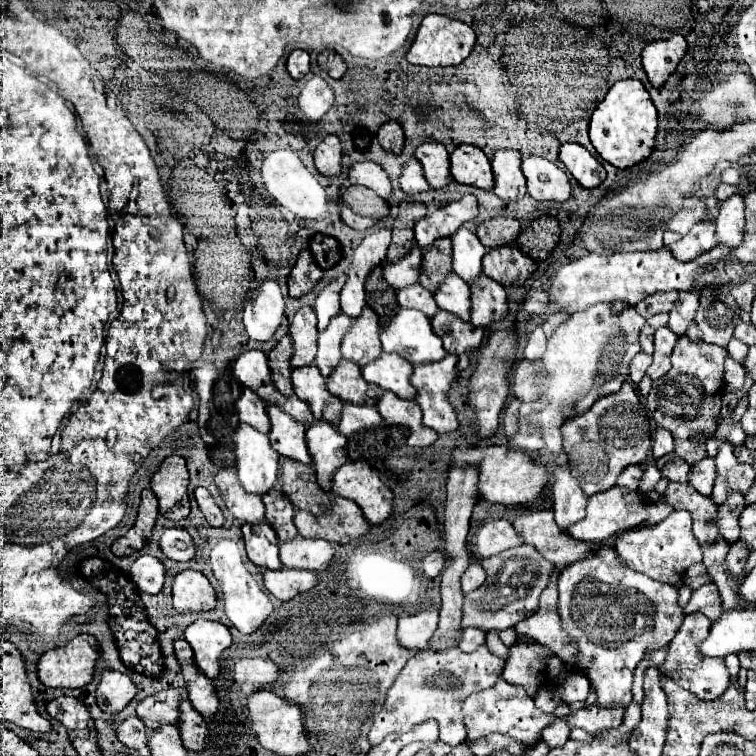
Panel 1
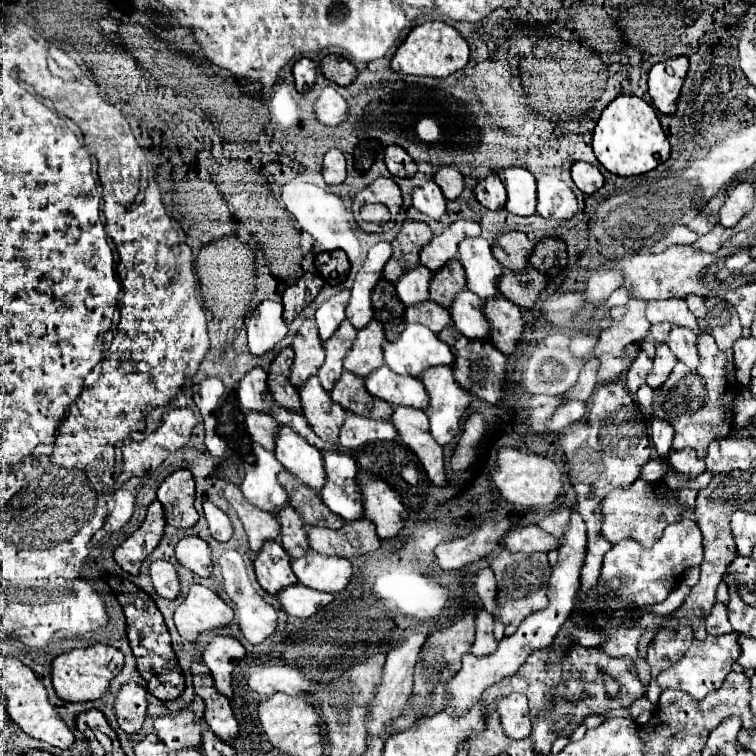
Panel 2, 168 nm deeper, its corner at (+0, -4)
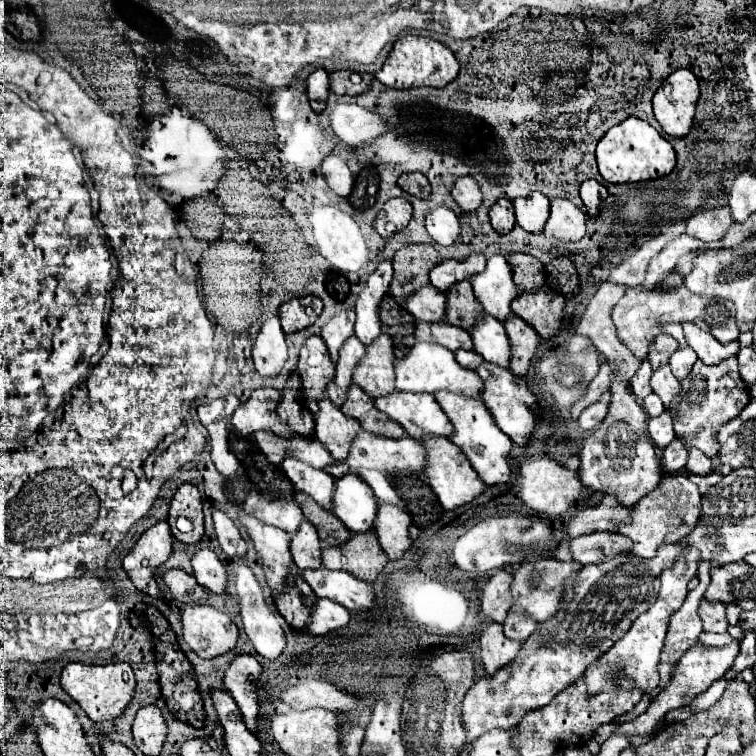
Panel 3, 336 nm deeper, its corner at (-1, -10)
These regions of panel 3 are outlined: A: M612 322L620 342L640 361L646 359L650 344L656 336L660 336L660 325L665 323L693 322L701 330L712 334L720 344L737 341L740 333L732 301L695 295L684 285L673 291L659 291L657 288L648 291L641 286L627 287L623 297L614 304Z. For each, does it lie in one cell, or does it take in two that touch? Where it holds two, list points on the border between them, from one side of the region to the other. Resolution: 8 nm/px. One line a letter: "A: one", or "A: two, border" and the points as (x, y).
A: one

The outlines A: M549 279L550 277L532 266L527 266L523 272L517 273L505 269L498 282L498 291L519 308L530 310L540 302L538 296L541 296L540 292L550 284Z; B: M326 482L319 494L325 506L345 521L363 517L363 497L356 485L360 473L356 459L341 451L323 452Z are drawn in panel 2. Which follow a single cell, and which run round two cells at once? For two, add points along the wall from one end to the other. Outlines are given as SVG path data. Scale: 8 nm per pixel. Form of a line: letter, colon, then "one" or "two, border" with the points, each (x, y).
A: one
B: one

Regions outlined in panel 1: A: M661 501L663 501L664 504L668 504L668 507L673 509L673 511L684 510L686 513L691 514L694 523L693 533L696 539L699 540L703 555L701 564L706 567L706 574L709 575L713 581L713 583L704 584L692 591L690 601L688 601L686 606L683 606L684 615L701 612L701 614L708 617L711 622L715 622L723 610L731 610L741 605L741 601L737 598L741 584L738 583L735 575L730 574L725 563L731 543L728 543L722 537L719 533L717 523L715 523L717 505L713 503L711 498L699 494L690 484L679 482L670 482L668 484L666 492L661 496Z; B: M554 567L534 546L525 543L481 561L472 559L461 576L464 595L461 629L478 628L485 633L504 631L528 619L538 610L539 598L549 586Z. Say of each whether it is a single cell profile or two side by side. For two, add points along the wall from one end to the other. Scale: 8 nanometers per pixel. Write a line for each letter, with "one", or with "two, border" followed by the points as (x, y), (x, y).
A: two, border (713, 582), (717, 588), (723, 609)
B: two, border (479, 561), (485, 572), (485, 579), (480, 586), (464, 595)

